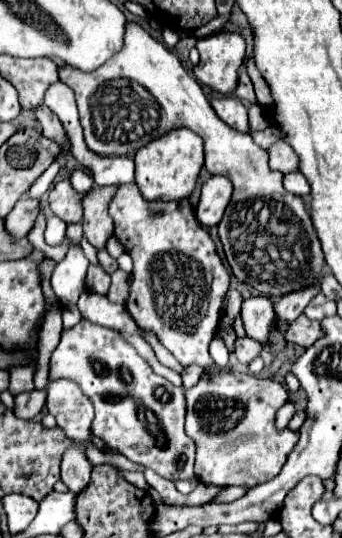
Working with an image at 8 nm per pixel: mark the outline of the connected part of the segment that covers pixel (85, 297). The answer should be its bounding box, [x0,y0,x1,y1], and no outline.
[78,291,138,333]

